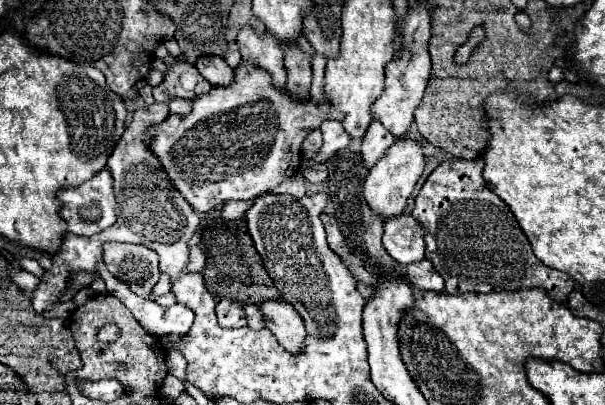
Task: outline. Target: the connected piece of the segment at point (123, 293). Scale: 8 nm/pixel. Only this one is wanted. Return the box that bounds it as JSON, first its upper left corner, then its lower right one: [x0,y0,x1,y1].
[96,260,193,336]

